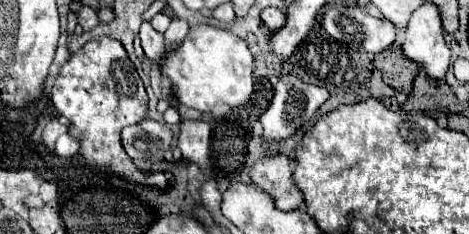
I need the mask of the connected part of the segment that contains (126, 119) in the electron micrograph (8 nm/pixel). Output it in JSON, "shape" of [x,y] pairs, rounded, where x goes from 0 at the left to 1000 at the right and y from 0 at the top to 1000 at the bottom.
{"shape":[[[196,167],[171,218],[149,235],[115,346],[111,440],[128,491],[149,509],[154,543],[145,568],[171,594],[171,654],[192,705],[205,705],[205,722],[239,722],[239,739],[252,739],[256,756],[286,782],[337,808],[367,799],[367,739],[311,748],[277,688],[256,620],[256,551],[307,509],[316,415],[286,269],[273,252],[273,226],[252,167]]]}

